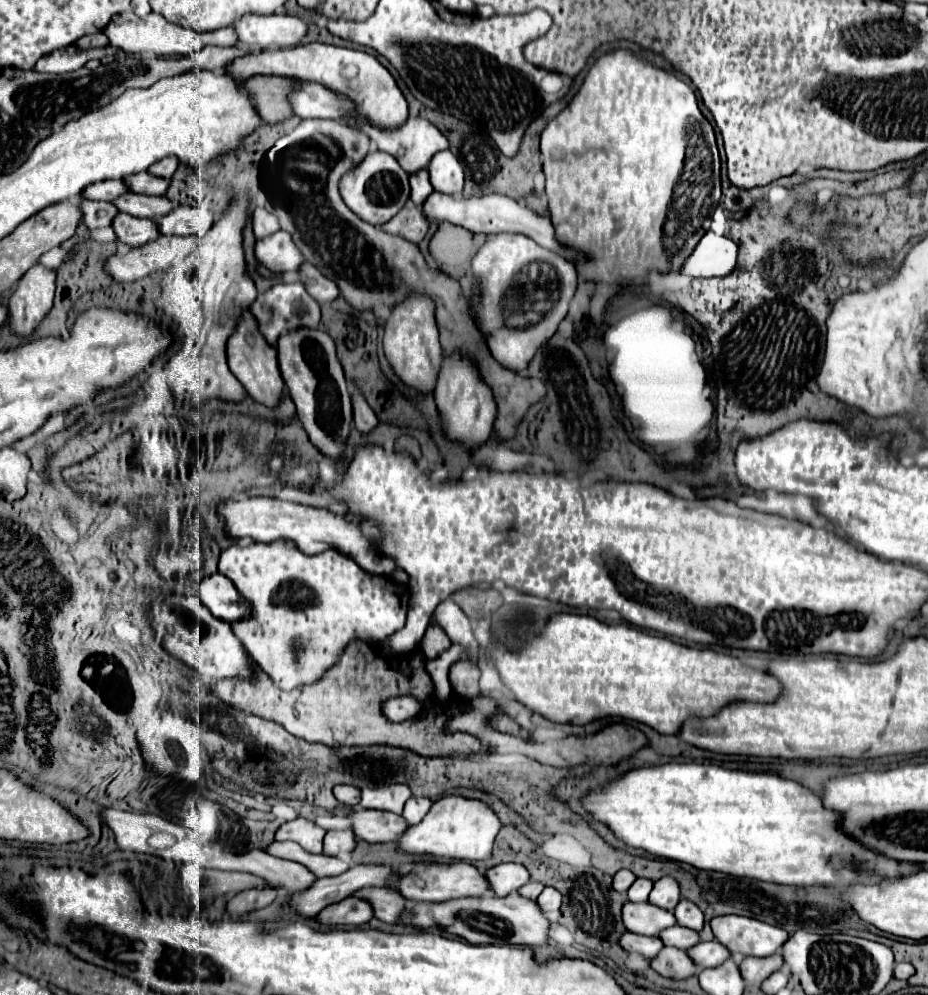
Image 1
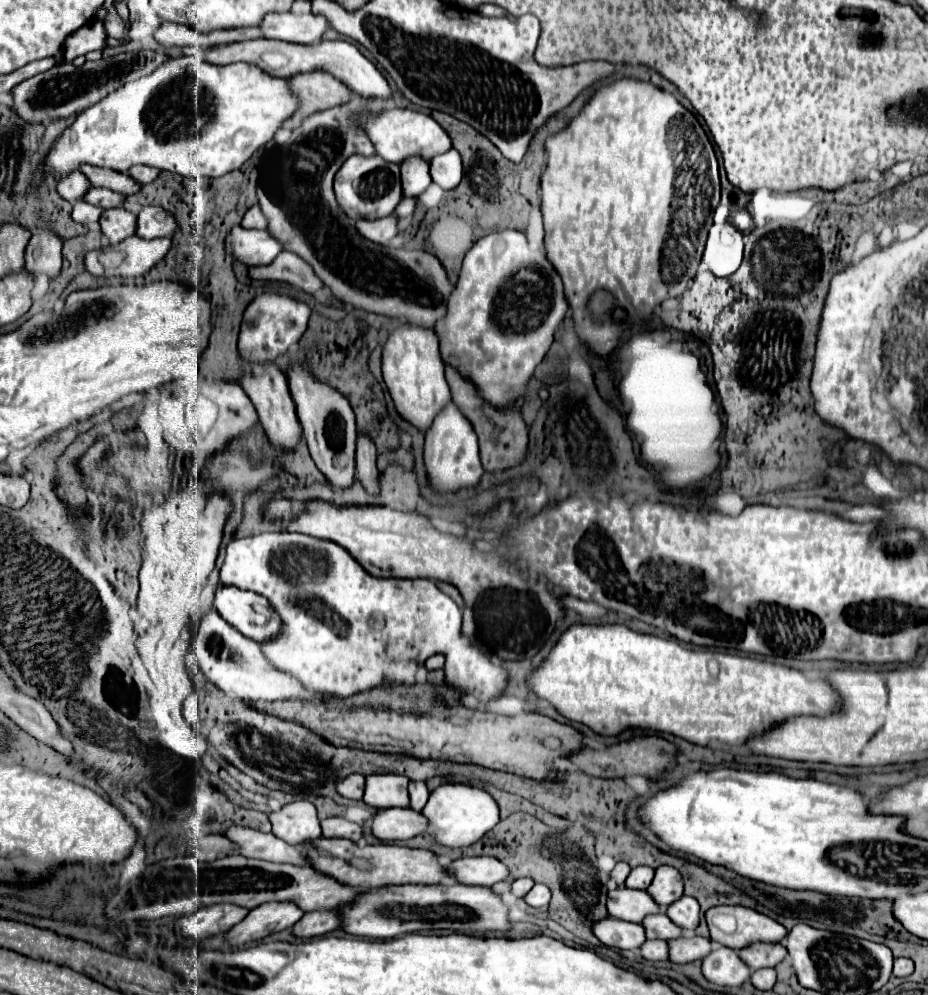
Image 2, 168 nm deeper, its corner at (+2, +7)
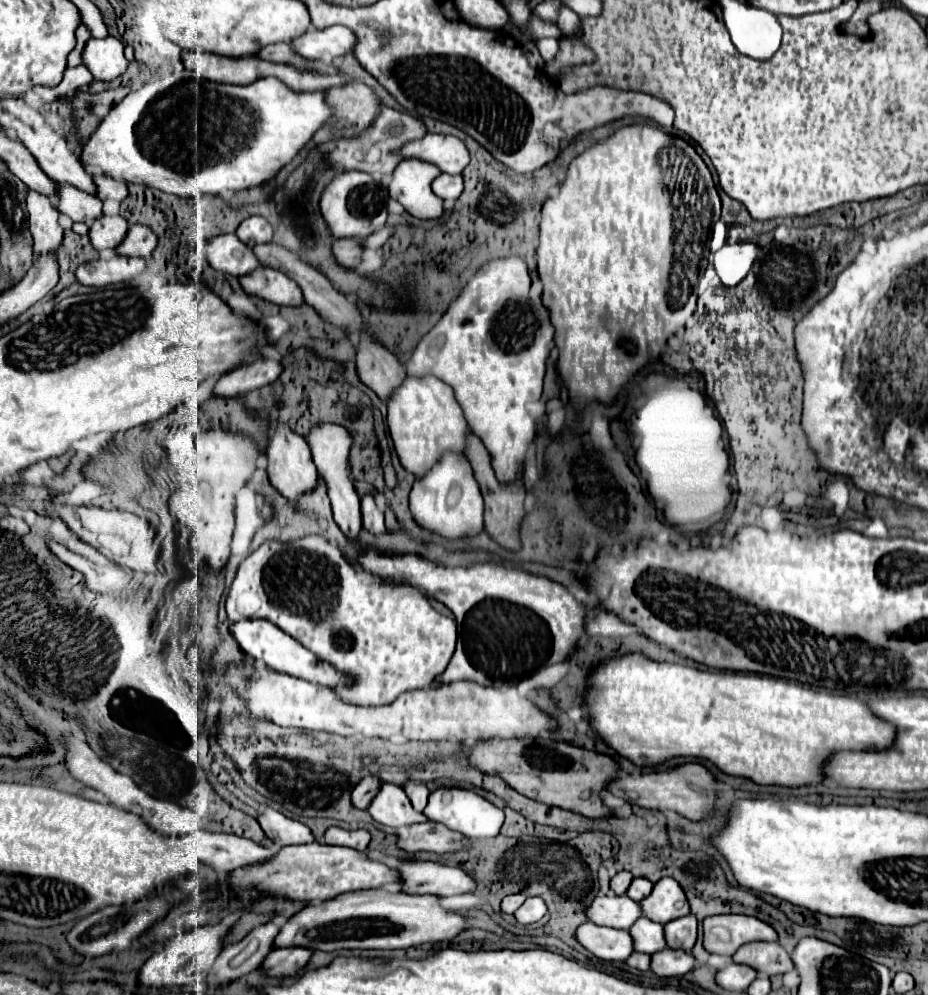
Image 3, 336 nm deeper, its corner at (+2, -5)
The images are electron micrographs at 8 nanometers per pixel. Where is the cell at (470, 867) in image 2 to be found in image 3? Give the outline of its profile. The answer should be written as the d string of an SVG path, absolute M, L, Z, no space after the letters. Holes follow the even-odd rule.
M410 862L400 868L404 890L416 894L456 896L476 890L476 880L460 868L440 866L434 862Z

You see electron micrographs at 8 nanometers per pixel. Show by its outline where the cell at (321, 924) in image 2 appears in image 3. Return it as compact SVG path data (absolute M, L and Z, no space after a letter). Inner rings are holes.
M290 946L290 948L276 948L264 960L264 970L272 976L290 976L296 974L306 962L310 960L312 950L304 946Z

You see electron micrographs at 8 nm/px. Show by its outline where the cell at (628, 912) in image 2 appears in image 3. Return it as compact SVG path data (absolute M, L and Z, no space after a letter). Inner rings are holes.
M596 896L592 906L588 906L590 922L598 926L630 930L632 924L642 916L638 902L624 896Z

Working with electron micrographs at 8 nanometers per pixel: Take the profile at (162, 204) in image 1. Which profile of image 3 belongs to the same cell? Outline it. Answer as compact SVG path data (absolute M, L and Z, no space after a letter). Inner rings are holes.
M70 184L60 186L60 202L58 212L72 218L72 222L84 222L92 224L92 220L102 216L102 200L98 200L92 194L80 192L78 188L72 188Z

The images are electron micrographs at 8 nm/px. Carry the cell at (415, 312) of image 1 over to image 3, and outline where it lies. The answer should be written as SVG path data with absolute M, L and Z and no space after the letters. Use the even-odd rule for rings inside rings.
M406 374L404 382L390 394L388 428L402 466L418 478L432 468L444 448L460 448L464 452L464 428L468 428L468 424L448 384L436 376L418 378Z

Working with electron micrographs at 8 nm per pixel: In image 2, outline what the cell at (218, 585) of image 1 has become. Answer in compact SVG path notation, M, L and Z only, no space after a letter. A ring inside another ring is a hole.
M222 586L216 592L214 608L228 624L258 644L280 636L282 620L264 596L234 586Z

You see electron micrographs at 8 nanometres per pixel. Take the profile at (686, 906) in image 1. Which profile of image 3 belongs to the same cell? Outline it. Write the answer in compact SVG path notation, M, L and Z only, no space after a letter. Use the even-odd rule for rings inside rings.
M692 914L668 922L664 926L668 948L674 948L674 950L682 948L682 950L690 952L696 942L696 924L698 924L696 916L692 916Z

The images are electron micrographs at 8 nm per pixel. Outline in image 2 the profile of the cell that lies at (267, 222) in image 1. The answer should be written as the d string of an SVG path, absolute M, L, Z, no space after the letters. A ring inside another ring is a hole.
M256 204L256 206L252 206L252 208L244 214L244 218L242 218L240 226L242 226L242 228L256 228L256 230L264 230L264 228L268 226L266 216L262 214L262 210L260 210L260 206L258 206L258 204Z

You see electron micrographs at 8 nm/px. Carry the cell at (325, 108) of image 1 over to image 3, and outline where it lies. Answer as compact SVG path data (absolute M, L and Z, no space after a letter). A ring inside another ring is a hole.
M424 134L418 140L406 142L402 148L396 150L396 154L404 160L418 158L430 162L448 174L460 174L470 160L464 142L456 136L446 134Z

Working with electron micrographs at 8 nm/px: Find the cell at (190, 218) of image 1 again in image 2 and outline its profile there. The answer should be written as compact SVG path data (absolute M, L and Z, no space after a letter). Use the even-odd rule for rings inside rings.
M144 206L138 212L136 220L136 236L144 240L172 236L176 230L176 220L160 206Z

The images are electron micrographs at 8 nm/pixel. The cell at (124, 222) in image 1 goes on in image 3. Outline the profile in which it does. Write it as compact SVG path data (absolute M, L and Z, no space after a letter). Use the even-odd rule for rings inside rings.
M100 216L100 220L90 226L90 240L96 250L114 250L122 244L128 228L122 216Z

